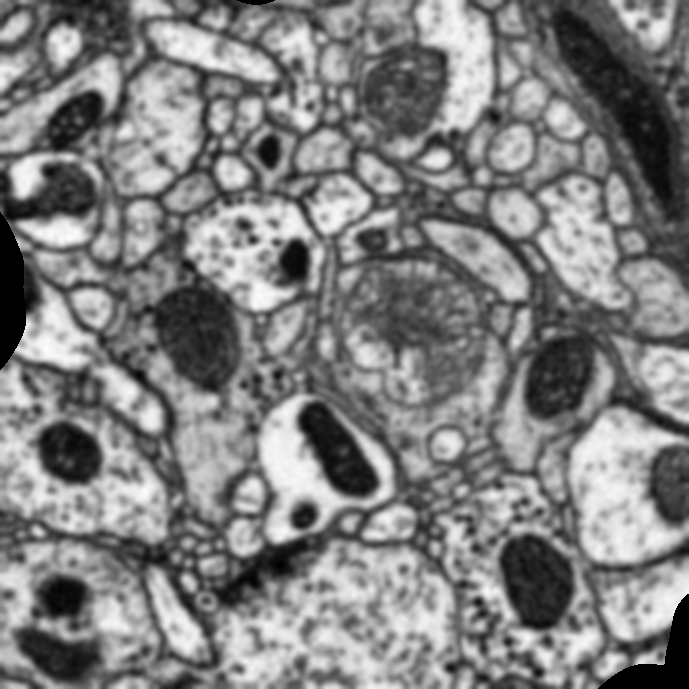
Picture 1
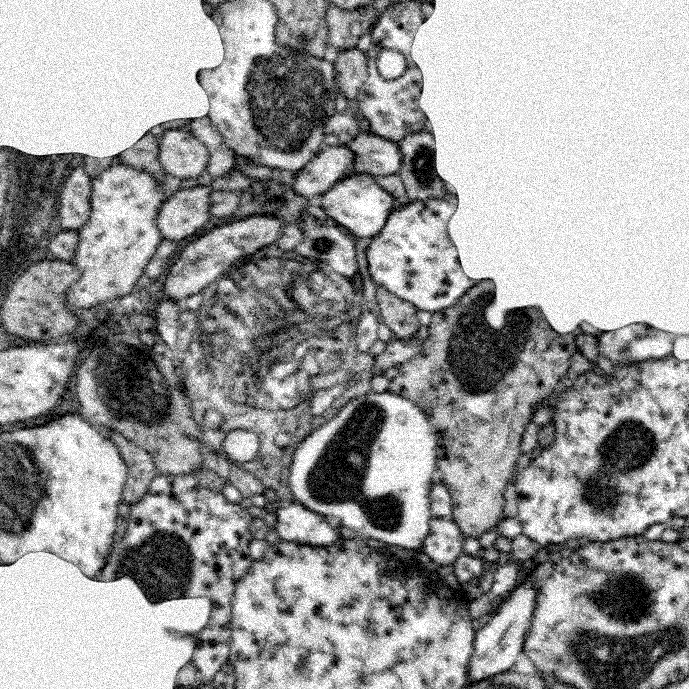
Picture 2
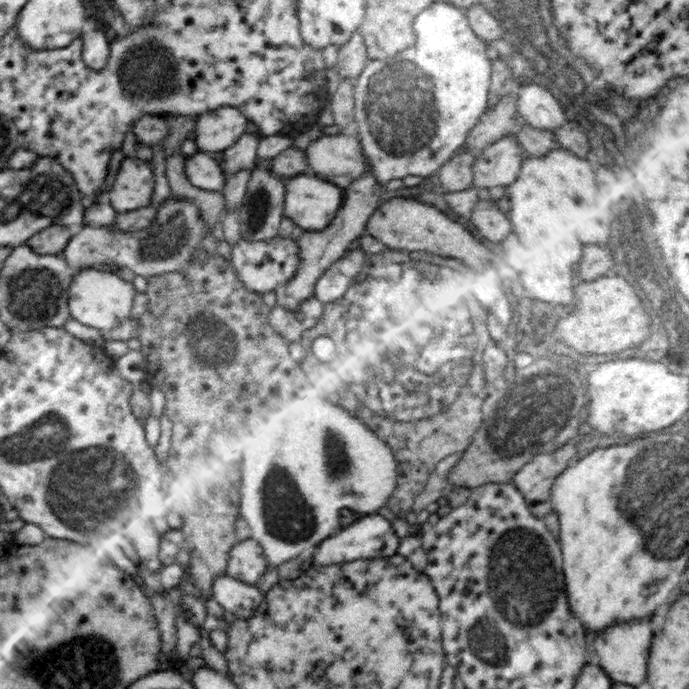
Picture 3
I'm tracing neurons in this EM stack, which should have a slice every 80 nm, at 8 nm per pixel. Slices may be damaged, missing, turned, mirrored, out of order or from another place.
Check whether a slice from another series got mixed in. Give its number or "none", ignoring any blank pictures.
none

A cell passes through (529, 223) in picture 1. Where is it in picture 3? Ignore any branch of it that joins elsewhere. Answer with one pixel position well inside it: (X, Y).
(491, 224)

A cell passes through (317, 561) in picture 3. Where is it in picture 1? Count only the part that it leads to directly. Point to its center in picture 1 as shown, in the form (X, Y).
(394, 523)

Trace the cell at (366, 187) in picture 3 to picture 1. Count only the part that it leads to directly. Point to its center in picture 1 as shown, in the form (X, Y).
(285, 325)

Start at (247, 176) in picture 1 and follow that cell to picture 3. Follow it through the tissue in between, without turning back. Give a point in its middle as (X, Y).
(201, 170)

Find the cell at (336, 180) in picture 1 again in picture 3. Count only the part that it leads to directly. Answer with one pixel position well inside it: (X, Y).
(311, 202)

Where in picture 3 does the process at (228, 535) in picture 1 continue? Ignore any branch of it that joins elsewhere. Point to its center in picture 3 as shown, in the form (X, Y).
(245, 564)

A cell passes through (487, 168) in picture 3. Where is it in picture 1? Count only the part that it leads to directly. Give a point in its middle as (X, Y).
(512, 149)

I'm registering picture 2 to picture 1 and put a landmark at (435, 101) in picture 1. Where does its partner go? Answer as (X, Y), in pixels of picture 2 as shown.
(253, 101)

